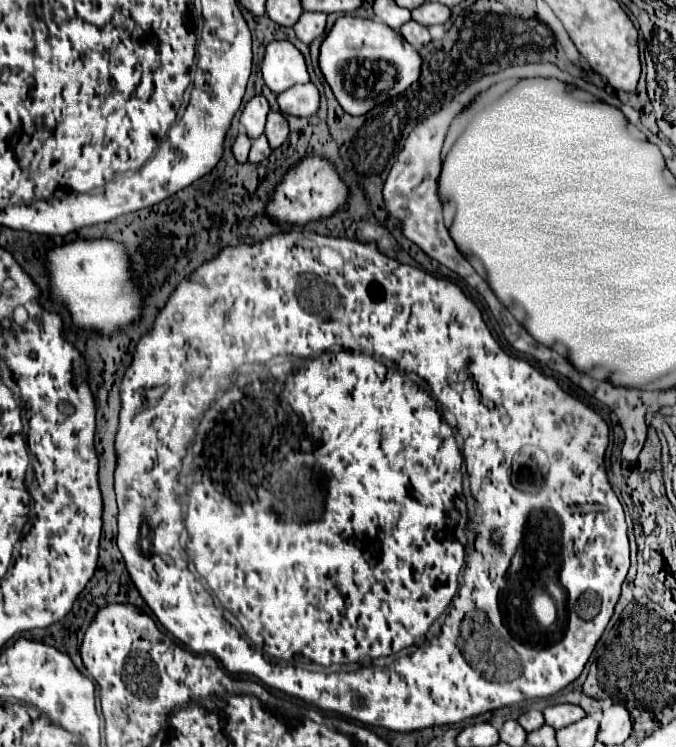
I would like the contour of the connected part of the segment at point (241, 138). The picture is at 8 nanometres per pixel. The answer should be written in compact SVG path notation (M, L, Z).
M241 132L233 144L233 154L239 162L247 162L247 154L249 154L249 148L251 148L251 140L249 136L245 136L245 132Z

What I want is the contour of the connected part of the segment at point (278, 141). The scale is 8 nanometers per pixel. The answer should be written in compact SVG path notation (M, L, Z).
M269 112L267 116L267 126L265 126L265 136L271 144L271 148L277 148L285 142L285 138L289 136L289 124L285 120L285 116L281 112Z

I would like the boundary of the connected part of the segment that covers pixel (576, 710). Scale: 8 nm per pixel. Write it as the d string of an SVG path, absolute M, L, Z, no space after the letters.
M555 704L555 706L547 706L543 710L543 716L549 726L559 730L559 728L565 728L565 726L581 720L585 716L585 710L577 704Z

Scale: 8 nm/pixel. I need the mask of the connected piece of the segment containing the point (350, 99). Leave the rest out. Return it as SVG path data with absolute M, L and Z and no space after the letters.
M341 16L321 44L319 66L333 88L341 108L351 116L369 112L375 102L385 102L405 92L415 80L421 78L423 60L419 52L405 44L405 38L393 28L357 16Z

